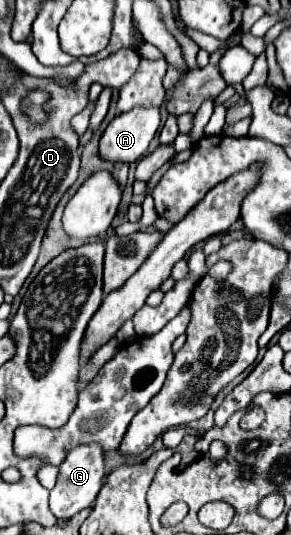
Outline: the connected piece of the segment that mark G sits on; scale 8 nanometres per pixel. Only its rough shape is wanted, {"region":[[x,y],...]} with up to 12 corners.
{"region":[[79,445],[59,465],[49,507],[71,519],[93,505],[105,479],[99,445]]}

